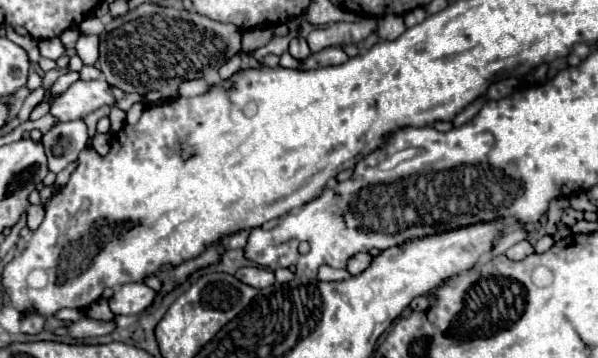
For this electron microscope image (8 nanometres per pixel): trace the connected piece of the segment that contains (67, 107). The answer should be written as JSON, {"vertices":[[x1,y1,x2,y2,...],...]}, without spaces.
{"vertices":[[104,79,96,81,76,81,70,89,58,99,50,101,50,113,60,121,84,119,92,111,108,105,114,107,126,93,118,91,118,87,110,87]]}

